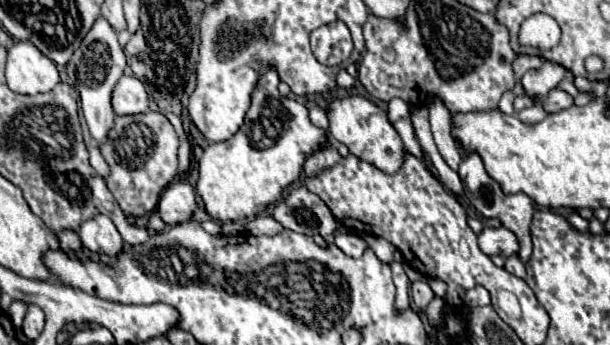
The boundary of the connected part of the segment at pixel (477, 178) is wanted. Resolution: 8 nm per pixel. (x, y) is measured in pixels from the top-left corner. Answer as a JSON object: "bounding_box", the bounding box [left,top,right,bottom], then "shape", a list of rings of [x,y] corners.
{"bounding_box":[457,152,535,262],"shape":[[[469,152],[463,156],[461,164],[459,164],[459,170],[457,170],[461,182],[463,182],[463,188],[465,188],[465,196],[469,198],[471,206],[475,206],[475,210],[479,214],[483,214],[485,218],[497,218],[503,222],[503,226],[507,230],[511,230],[515,236],[517,236],[517,242],[519,242],[519,256],[523,258],[523,262],[527,262],[529,254],[531,254],[531,238],[529,238],[529,226],[531,226],[531,218],[533,218],[533,212],[535,212],[535,202],[527,196],[527,194],[505,194],[501,190],[501,186],[485,172],[485,166],[483,166],[483,160],[479,154],[475,152]]]}

